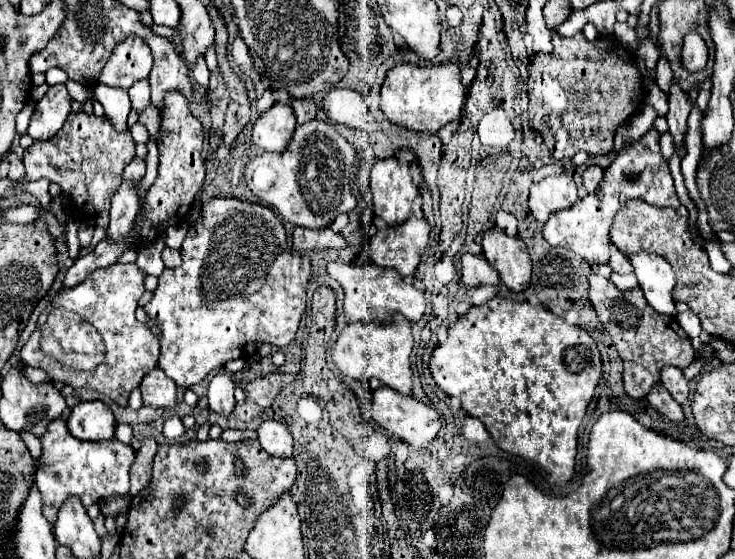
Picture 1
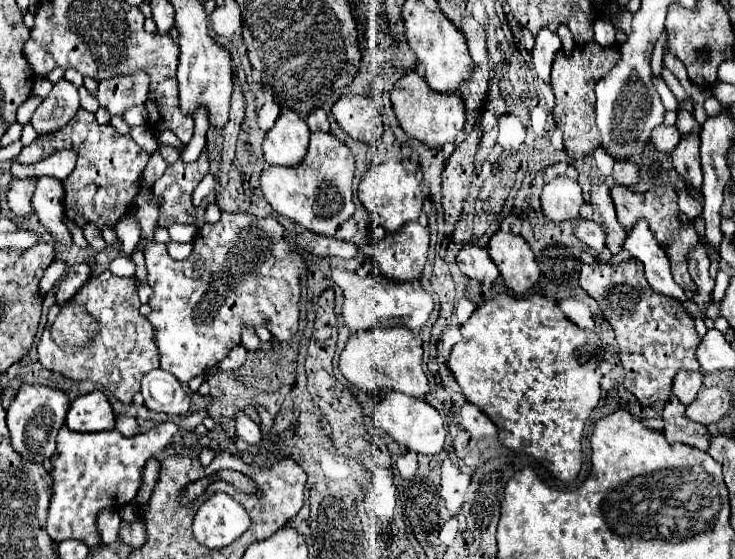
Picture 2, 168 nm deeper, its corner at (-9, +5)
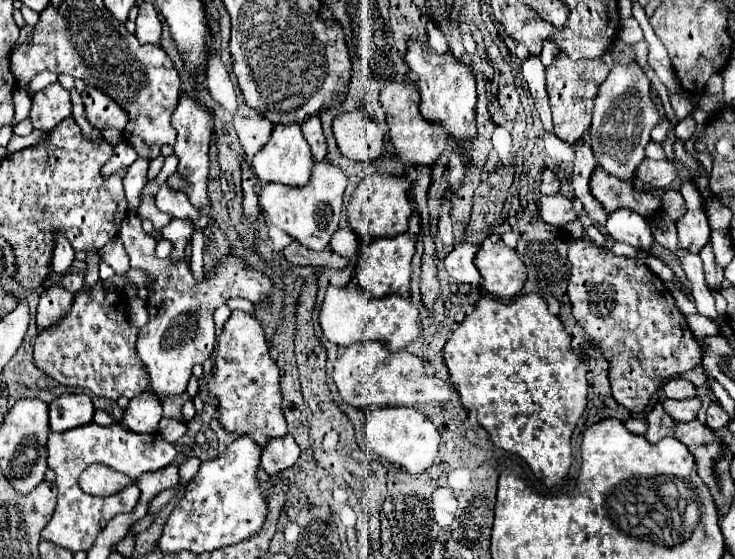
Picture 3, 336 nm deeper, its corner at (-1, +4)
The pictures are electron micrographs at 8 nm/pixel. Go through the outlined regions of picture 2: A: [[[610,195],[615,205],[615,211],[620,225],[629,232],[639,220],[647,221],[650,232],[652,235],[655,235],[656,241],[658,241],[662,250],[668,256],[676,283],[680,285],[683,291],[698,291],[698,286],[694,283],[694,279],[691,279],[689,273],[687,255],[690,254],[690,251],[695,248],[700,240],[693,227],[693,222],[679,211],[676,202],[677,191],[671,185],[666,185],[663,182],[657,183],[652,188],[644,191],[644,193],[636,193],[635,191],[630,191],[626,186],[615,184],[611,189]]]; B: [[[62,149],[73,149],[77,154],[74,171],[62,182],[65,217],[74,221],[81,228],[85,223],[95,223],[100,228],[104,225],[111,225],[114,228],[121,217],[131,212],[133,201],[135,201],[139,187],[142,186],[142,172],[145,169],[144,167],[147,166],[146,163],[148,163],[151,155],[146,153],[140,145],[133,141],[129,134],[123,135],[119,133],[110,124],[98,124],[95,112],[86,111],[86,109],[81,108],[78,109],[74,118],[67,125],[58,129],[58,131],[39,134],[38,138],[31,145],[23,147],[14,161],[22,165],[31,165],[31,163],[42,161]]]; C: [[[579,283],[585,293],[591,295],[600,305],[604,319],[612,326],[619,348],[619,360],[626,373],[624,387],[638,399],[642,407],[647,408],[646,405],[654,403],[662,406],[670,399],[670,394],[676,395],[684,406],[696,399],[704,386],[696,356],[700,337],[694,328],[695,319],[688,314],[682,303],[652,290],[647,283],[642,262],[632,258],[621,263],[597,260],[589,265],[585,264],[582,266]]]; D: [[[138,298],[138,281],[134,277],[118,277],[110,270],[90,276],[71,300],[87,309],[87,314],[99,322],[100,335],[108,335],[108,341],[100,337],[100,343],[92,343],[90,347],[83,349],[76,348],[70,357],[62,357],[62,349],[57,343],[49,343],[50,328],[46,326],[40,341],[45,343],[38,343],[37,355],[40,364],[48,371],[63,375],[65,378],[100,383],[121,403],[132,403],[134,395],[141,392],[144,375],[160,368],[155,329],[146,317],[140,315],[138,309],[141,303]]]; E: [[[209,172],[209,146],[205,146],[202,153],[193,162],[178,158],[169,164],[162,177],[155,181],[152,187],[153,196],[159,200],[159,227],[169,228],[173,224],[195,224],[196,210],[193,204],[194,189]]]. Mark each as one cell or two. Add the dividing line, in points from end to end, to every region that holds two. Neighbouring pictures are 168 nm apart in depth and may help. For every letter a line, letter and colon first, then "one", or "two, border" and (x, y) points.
A: one
B: one
C: two, border (698, 370), (680, 369), (673, 377), (671, 393)
D: one
E: one

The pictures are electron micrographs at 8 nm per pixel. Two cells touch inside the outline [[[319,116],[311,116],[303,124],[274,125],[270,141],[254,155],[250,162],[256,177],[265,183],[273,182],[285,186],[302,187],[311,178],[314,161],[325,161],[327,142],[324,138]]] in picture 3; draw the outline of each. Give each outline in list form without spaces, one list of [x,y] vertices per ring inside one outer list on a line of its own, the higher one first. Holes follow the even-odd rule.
[[[311,116],[301,124],[302,132],[310,146],[315,161],[325,161],[327,156],[327,142],[324,138],[319,116]]]
[[[300,123],[274,125],[270,141],[254,155],[250,162],[256,177],[265,183],[273,182],[285,186],[302,187],[308,184],[314,165],[314,155],[302,132]]]

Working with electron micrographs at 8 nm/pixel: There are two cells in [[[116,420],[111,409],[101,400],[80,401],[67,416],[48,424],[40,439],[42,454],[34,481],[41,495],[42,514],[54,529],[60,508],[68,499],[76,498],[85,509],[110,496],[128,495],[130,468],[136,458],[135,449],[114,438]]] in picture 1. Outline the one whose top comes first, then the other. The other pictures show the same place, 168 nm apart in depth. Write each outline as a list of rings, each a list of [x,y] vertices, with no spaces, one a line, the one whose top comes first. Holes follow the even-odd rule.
[[[101,400],[80,401],[67,412],[66,427],[74,438],[98,442],[114,438],[116,420]]]
[[[66,416],[57,418],[48,424],[45,435],[40,439],[42,444],[42,454],[40,464],[36,467],[36,477],[34,481],[37,486],[37,491],[41,495],[42,514],[50,524],[50,529],[54,529],[58,512],[60,508],[68,503],[68,499],[76,498],[85,509],[88,509],[92,504],[100,503],[105,498],[110,496],[128,495],[130,489],[130,468],[136,458],[135,449],[129,444],[123,444],[117,438],[112,440],[102,440],[92,442],[87,440],[79,440],[67,430]]]

